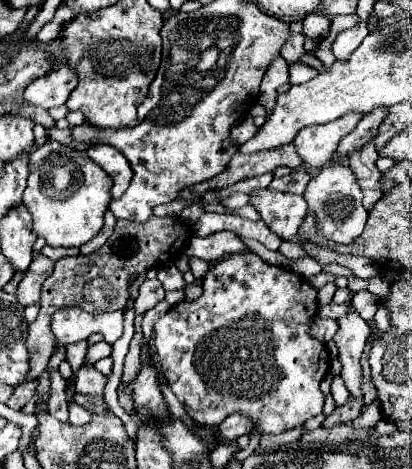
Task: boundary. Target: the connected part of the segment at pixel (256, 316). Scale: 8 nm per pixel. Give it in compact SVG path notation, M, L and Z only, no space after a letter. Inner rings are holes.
M243 252L243 254L231 254L227 256L225 260L219 260L217 264L213 264L209 268L209 272L205 274L205 280L203 280L203 296L199 296L197 300L193 302L179 302L175 304L163 318L159 318L154 324L153 334L153 346L157 348L157 358L159 358L159 366L161 366L161 372L163 376L167 378L167 384L169 388L173 390L173 394L187 406L187 414L197 420L199 424L203 426L209 426L209 428L215 428L219 422L223 422L229 414L243 414L247 416L249 420L253 420L253 430L251 434L259 434L259 436L265 436L265 434L281 434L285 430L291 430L291 428L297 428L301 426L305 420L317 416L323 412L323 400L325 396L321 394L319 390L319 382L327 376L329 372L329 366L327 366L327 346L313 338L309 334L309 326L313 322L313 316L317 316L317 310L319 310L319 300L317 300L317 288L311 286L305 278L301 278L299 274L295 274L293 270L287 270L283 266L275 266L275 264L269 264L265 262L261 256L257 256L255 252Z

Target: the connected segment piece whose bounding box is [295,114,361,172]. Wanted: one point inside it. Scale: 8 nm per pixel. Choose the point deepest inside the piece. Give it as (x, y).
(315, 144)

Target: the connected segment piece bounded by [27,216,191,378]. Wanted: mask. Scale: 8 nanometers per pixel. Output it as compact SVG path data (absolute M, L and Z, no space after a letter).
M151 216L147 222L129 222L129 220L117 220L113 234L109 240L93 254L89 256L65 256L55 262L55 268L51 276L43 282L41 288L41 310L37 320L29 326L29 336L27 336L27 350L29 350L29 372L27 376L39 378L45 368L49 358L55 352L55 336L49 330L49 316L61 308L61 306L81 306L87 312L113 312L113 310L123 310L127 304L129 292L129 280L133 276L145 274L147 268L161 266L175 260L183 248L187 238L191 236L191 228L181 220L181 218L157 218Z

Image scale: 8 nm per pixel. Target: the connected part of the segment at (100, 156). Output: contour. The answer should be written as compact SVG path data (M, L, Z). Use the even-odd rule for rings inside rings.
M93 144L91 148L87 148L87 156L91 160L95 160L95 164L99 164L113 178L111 198L117 200L119 196L123 196L123 192L129 186L131 176L133 176L133 170L131 170L127 158L109 144Z

